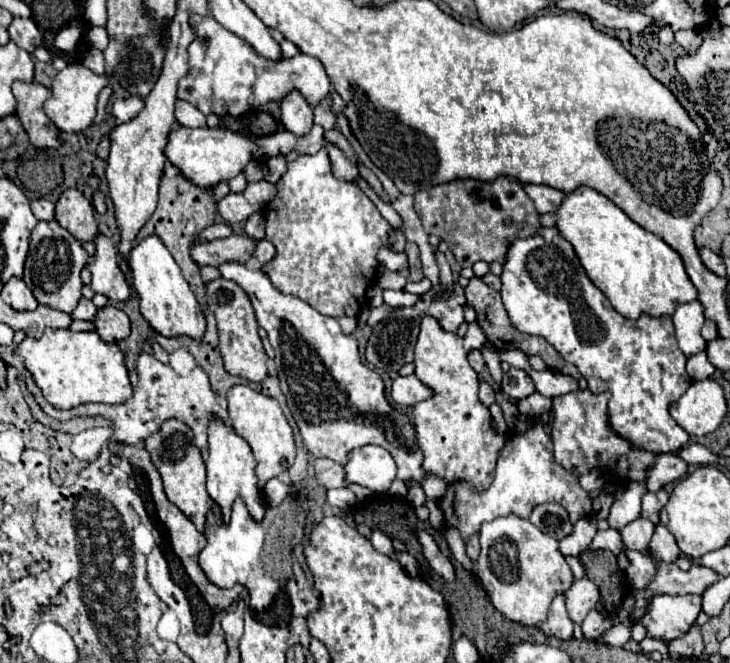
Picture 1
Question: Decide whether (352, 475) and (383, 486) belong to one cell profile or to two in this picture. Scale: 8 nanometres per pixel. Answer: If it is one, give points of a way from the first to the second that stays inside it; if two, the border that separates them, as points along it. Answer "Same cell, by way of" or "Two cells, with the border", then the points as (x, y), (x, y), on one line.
Same cell, by way of (368, 481)

